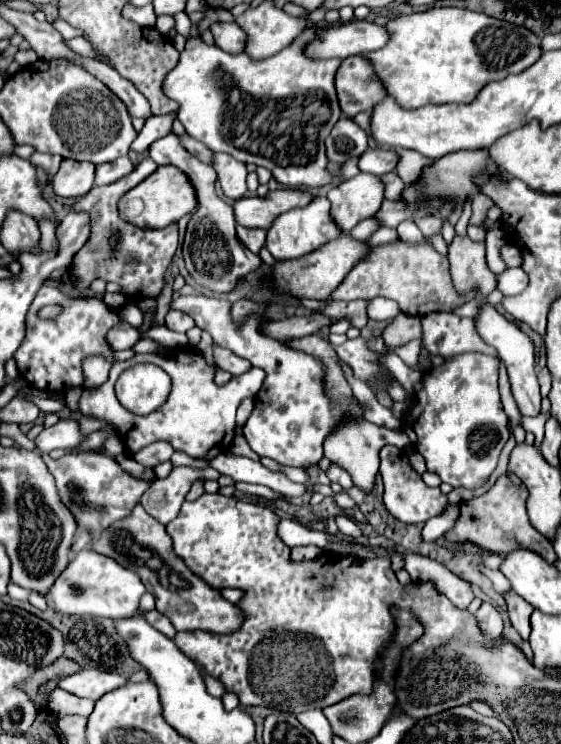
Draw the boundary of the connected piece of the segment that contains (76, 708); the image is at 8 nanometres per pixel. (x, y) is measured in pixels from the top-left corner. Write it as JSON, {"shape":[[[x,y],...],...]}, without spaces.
{"shape":[[[53,689],[47,695],[47,709],[57,717],[65,715],[83,715],[87,717],[93,711],[93,700],[75,697],[63,689]]]}

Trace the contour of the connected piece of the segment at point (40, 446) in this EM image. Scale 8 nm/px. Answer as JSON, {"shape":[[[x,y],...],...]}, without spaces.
{"shape":[[[63,419],[53,427],[45,427],[37,437],[35,445],[37,451],[51,453],[53,449],[71,449],[83,441],[83,435],[79,431],[79,423],[75,419]]]}

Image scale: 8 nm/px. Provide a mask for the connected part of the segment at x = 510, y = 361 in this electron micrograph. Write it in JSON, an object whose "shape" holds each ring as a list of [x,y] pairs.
{"shape":[[[481,303],[479,315],[475,317],[475,329],[479,333],[479,337],[497,349],[507,375],[509,375],[509,383],[511,383],[511,393],[517,401],[517,407],[521,411],[521,415],[539,415],[541,409],[541,395],[539,395],[539,383],[537,383],[537,373],[535,373],[535,345],[533,341],[509,319],[505,319],[501,313],[495,311],[495,307]]]}

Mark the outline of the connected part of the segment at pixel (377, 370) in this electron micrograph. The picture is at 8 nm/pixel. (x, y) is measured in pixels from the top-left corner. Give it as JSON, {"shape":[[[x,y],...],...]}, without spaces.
{"shape":[[[357,337],[357,339],[349,339],[345,341],[343,345],[337,345],[335,347],[335,353],[339,359],[347,361],[351,367],[353,367],[353,373],[357,379],[361,381],[369,381],[373,377],[379,377],[381,373],[387,373],[379,363],[377,359],[381,355],[373,353],[367,349],[367,341],[363,337]]]}

